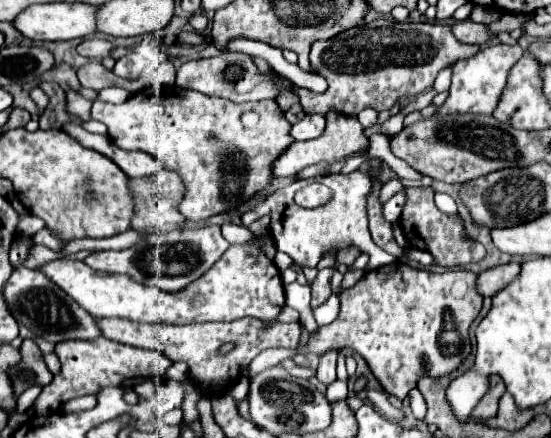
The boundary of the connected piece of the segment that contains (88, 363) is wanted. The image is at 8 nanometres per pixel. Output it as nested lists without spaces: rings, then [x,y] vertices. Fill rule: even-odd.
[[[62,341],[56,345],[56,355],[60,359],[60,373],[52,379],[50,385],[42,389],[42,393],[36,397],[32,407],[26,411],[28,415],[50,415],[56,413],[62,403],[66,403],[72,397],[78,395],[96,395],[104,385],[134,385],[136,381],[152,379],[154,383],[160,383],[166,369],[172,365],[172,361],[160,353],[150,349],[138,349],[130,345],[120,345],[116,341]]]

